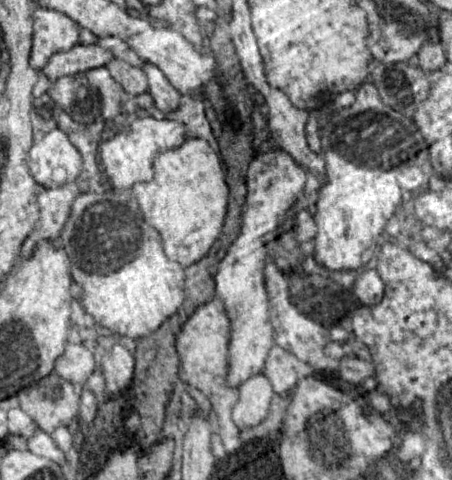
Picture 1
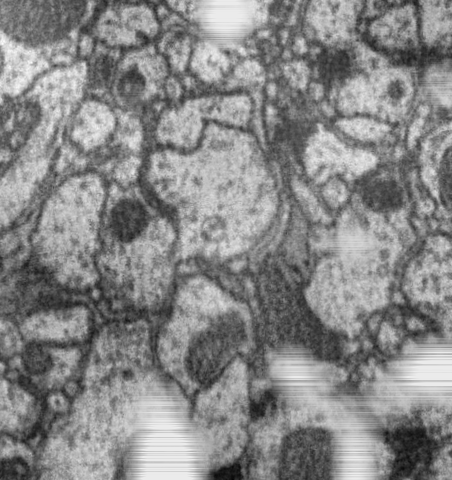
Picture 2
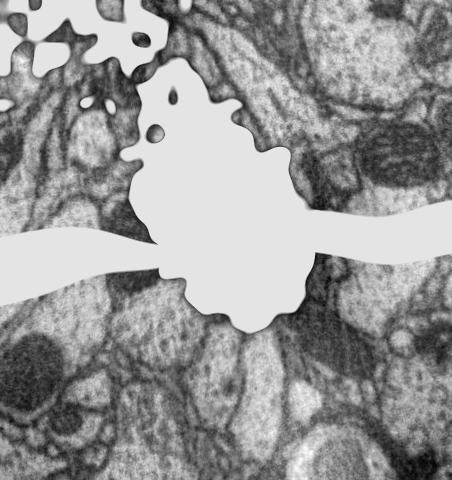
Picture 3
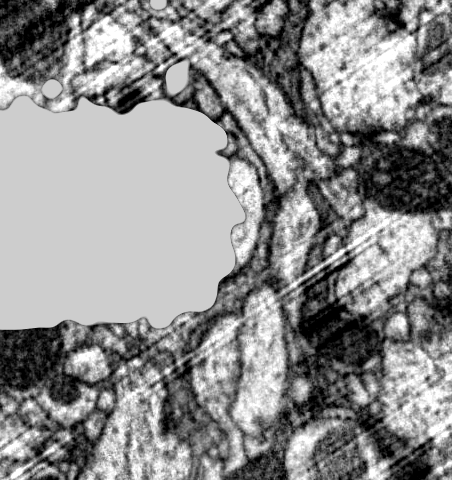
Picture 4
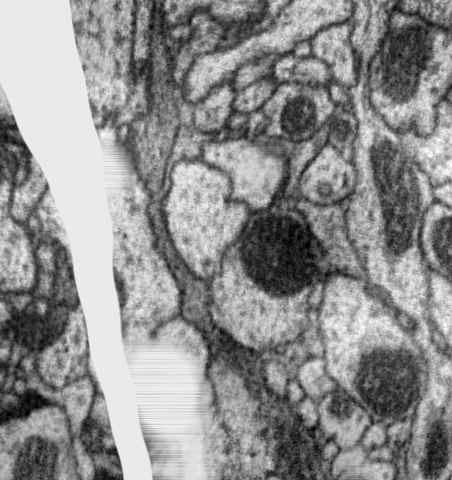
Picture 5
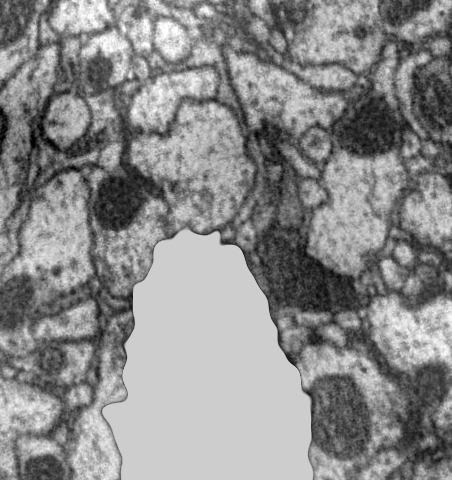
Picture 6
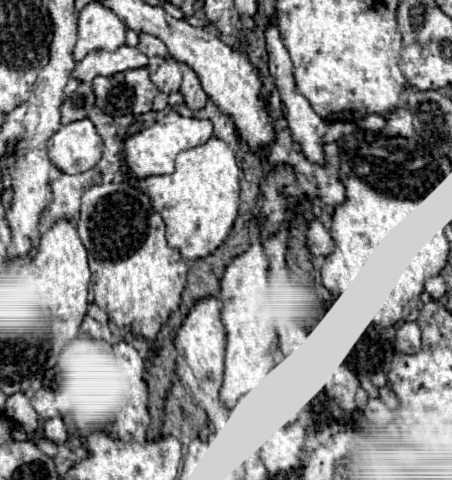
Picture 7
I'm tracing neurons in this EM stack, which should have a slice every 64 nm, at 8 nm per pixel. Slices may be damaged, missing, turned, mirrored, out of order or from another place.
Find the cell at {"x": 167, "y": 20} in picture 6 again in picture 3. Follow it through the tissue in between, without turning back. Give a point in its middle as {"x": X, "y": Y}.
{"x": 204, "y": 63}

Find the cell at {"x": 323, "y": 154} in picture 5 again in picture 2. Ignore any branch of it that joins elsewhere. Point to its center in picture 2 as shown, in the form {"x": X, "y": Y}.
{"x": 94, "y": 122}

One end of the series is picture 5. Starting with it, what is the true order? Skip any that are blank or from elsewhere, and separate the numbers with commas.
5, 1, 7, 4, 3, 6, 2

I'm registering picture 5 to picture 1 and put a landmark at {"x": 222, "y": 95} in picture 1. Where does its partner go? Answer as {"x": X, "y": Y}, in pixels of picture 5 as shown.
{"x": 158, "y": 114}

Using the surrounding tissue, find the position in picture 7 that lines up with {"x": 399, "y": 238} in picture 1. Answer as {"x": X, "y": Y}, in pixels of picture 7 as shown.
{"x": 441, "y": 291}

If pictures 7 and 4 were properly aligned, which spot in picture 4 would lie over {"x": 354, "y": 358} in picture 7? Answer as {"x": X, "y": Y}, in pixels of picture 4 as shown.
{"x": 340, "y": 345}

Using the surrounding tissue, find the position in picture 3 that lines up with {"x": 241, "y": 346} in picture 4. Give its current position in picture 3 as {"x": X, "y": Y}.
{"x": 242, "y": 356}

